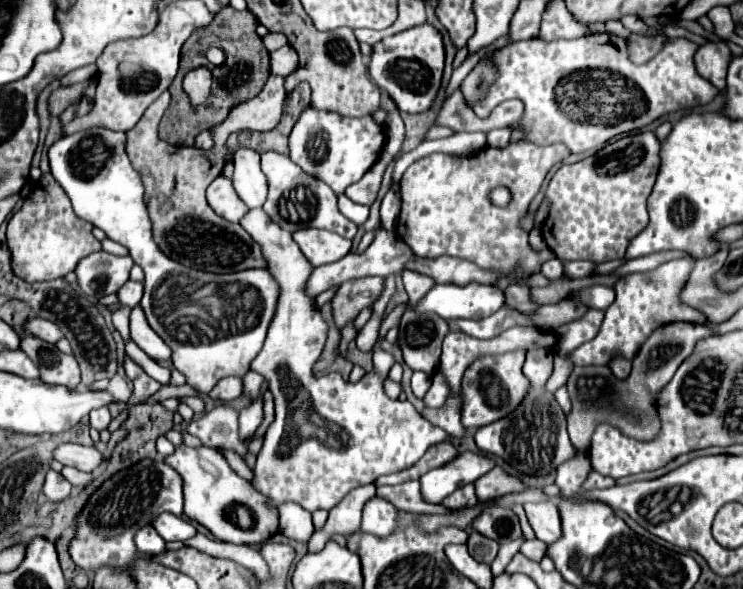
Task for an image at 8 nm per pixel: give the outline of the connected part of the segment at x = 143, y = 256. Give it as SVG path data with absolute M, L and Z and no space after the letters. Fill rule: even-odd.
M92 127L86 131L78 131L72 135L64 135L50 149L50 169L54 179L62 185L66 195L72 201L72 207L78 217L90 221L94 227L102 229L106 237L124 245L130 251L130 257L136 265L142 267L146 275L146 287L142 297L142 309L148 319L148 325L170 345L172 363L178 371L186 375L186 383L194 385L202 393L210 393L212 387L228 375L244 375L250 367L250 361L262 349L266 331L270 321L274 319L280 287L268 269L248 269L232 275L212 275L212 273L196 273L186 267L178 267L182 263L170 259L156 245L152 235L152 221L148 217L146 201L144 201L144 183L142 177L132 167L126 155L126 133ZM246 323L246 329L238 327Z

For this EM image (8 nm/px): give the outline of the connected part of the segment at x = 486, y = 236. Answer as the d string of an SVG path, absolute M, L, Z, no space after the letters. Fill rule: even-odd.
M524 139L510 141L506 147L484 147L478 153L464 155L464 157L454 157L450 153L426 155L422 159L414 161L402 175L402 181L400 181L402 211L398 217L396 233L414 251L416 257L434 259L434 257L450 255L450 257L468 259L486 271L512 273L512 271L520 269L526 275L528 273L534 275L540 271L544 261L554 257L554 253L550 253L550 249L534 251L528 243L528 233L522 229L520 223L528 213L530 201L540 191L550 167L564 161L564 157L568 157L568 155L570 155L570 151L562 143L536 145L536 143L524 141ZM498 185L508 187L512 193L512 201L508 207L496 207L488 199L490 189L494 189Z

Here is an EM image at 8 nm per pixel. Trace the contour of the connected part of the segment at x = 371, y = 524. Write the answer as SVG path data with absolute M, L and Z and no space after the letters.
M374 497L364 505L360 531L372 533L378 537L388 537L398 527L398 513L400 511L390 501L382 497Z

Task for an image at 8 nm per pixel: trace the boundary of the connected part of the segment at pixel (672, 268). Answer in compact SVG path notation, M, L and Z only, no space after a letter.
M692 257L672 259L662 263L660 267L646 273L632 273L614 283L616 301L606 309L604 321L600 325L600 333L574 349L568 357L574 365L608 365L614 357L624 357L632 361L646 339L662 325L674 321L690 321L690 323L706 323L706 315L686 303L682 303L680 293L688 283L688 277L694 269Z

